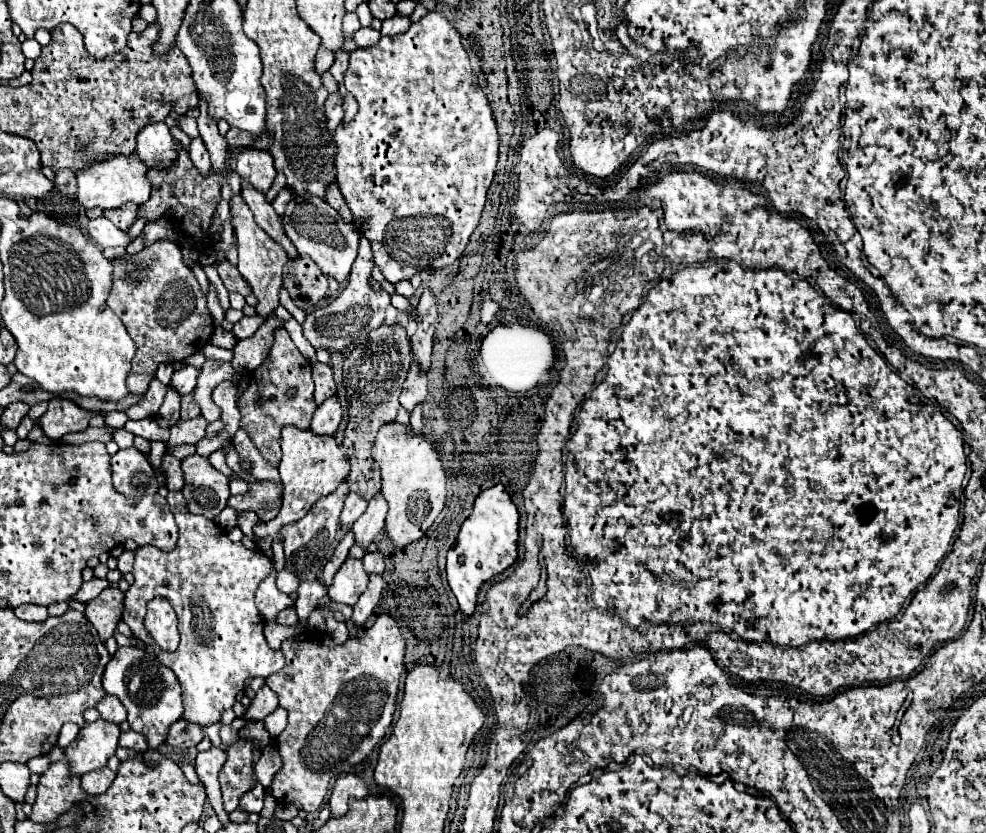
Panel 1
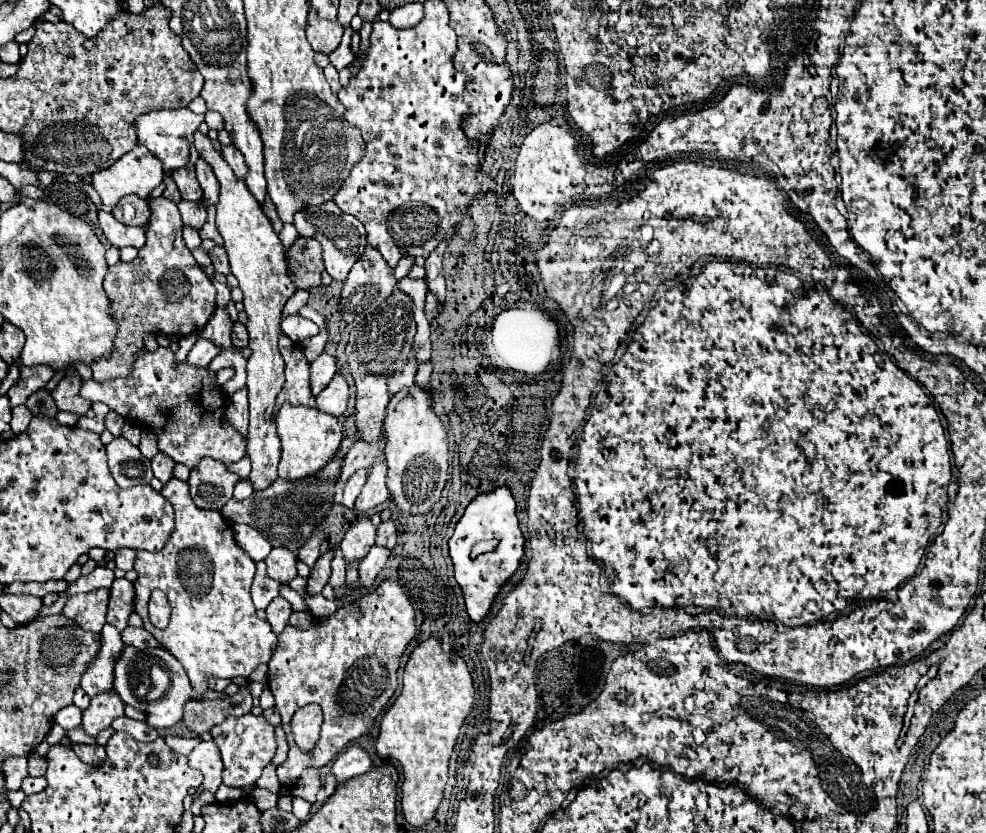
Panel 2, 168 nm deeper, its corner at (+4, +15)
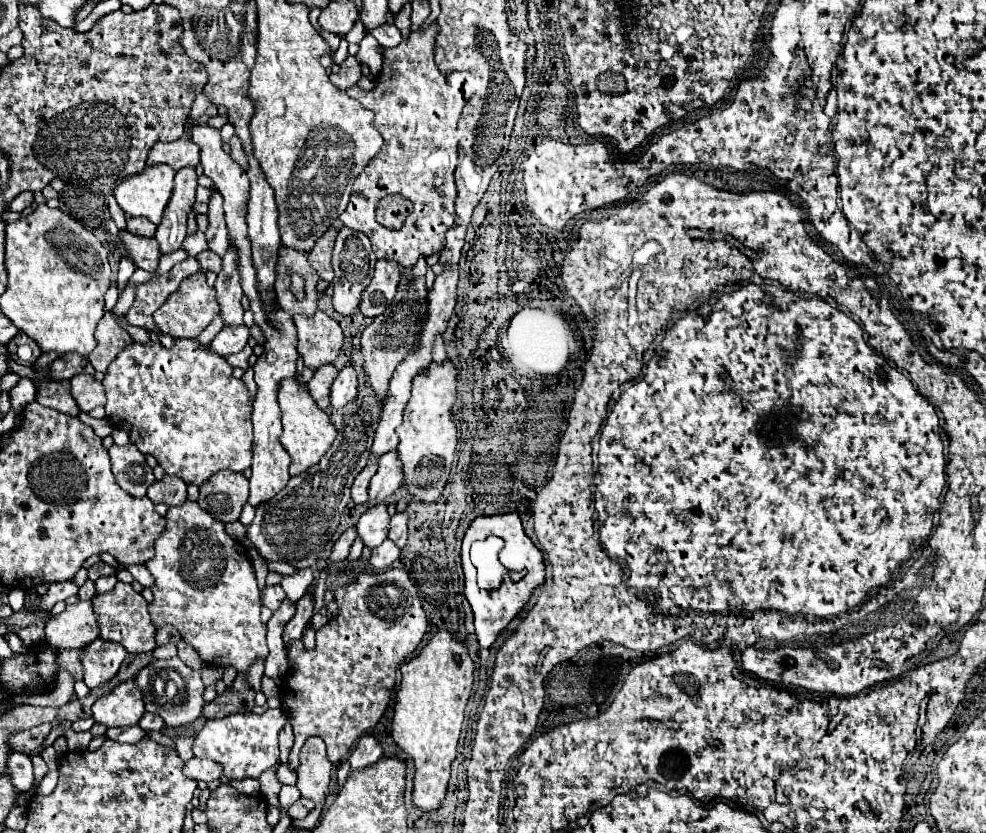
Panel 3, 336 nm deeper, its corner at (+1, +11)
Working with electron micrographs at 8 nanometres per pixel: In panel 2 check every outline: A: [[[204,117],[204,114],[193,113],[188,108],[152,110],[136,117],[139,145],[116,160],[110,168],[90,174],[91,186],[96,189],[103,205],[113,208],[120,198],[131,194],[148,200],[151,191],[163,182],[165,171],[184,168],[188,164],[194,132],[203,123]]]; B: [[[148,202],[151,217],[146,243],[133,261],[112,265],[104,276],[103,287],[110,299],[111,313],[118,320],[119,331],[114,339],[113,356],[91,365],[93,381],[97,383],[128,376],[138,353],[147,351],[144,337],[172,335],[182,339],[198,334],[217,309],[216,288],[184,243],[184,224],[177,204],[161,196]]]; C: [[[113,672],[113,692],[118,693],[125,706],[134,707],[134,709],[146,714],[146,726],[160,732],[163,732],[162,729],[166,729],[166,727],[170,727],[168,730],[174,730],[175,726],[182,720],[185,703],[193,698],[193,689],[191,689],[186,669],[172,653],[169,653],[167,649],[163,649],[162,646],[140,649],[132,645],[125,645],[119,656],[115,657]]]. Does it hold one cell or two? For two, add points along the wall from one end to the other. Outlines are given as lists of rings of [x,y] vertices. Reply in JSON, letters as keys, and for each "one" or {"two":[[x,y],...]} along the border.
{"A":{"two":[[139,144],[143,144],[160,161],[165,170]]},"B":"one","C":"one"}

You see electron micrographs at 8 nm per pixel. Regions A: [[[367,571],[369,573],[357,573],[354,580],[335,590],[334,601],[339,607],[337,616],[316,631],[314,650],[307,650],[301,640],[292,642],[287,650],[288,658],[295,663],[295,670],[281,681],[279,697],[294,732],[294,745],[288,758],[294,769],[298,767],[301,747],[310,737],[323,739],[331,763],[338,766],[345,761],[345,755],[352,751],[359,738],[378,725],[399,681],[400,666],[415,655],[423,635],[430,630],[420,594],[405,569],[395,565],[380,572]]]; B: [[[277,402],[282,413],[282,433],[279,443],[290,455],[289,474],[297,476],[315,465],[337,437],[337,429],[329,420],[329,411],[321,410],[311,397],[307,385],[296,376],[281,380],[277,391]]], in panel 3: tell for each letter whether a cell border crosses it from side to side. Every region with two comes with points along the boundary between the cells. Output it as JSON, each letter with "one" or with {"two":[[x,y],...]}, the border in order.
{"A":"one","B":"one"}

